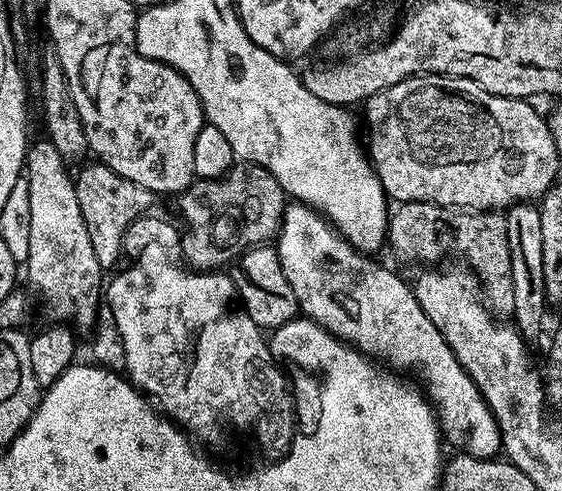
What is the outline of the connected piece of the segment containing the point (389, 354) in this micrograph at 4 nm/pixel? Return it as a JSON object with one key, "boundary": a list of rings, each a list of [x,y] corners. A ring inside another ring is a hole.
{"boundary":[[[286,204],[281,231],[275,238],[275,248],[279,263],[283,263],[283,273],[287,275],[287,281],[295,291],[298,310],[308,317],[316,328],[327,330],[338,341],[353,346],[370,359],[386,361],[397,369],[410,369],[411,372],[418,373],[421,376],[423,392],[437,414],[437,423],[444,440],[448,444],[450,441],[455,447],[454,450],[486,459],[496,458],[502,452],[503,434],[497,423],[497,416],[489,410],[488,403],[471,379],[471,375],[467,375],[459,359],[455,359],[455,351],[451,351],[439,327],[431,323],[431,319],[417,302],[416,292],[411,288],[410,282],[408,285],[399,274],[376,265],[372,256],[353,248],[320,213],[310,209],[308,205]]]}

